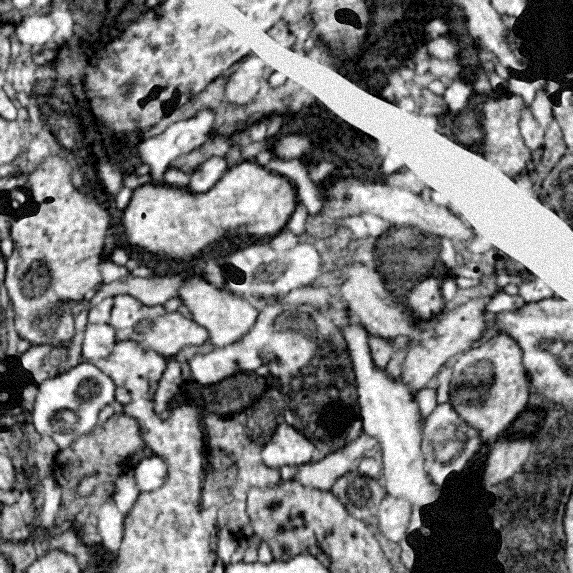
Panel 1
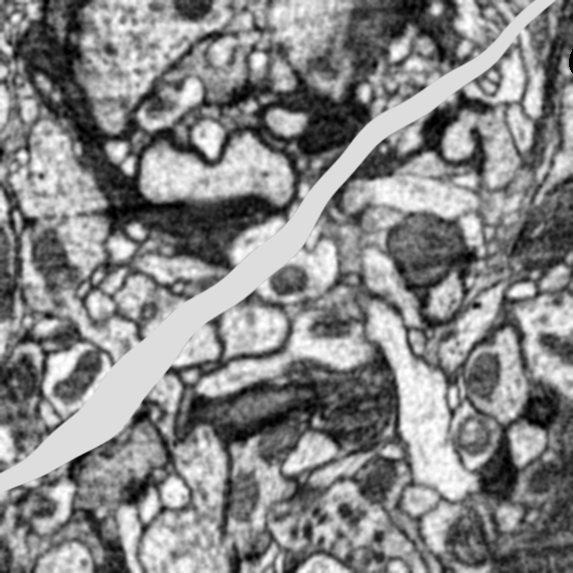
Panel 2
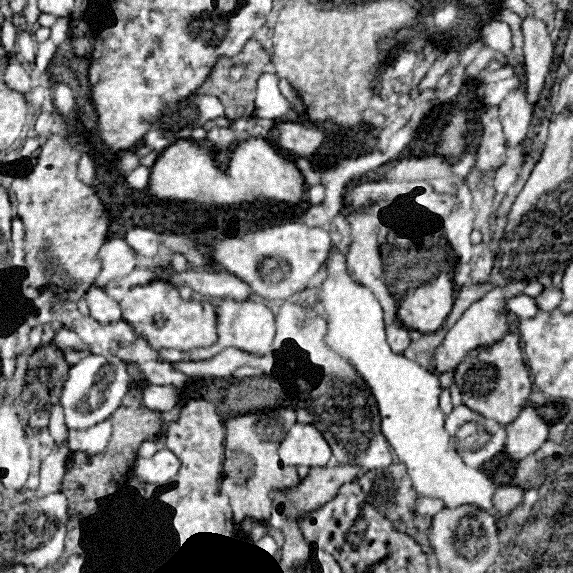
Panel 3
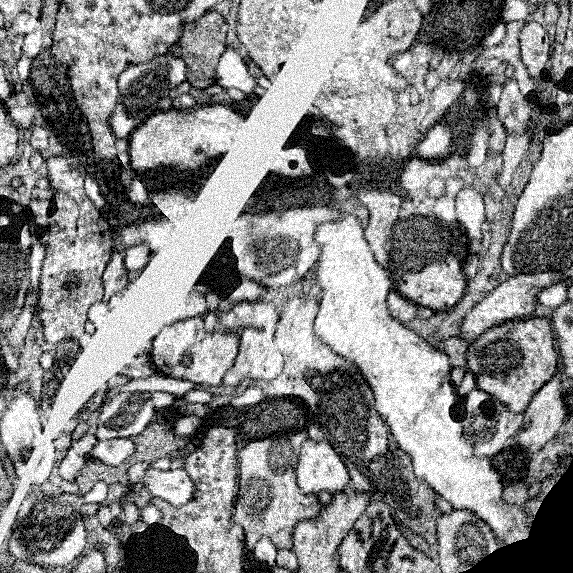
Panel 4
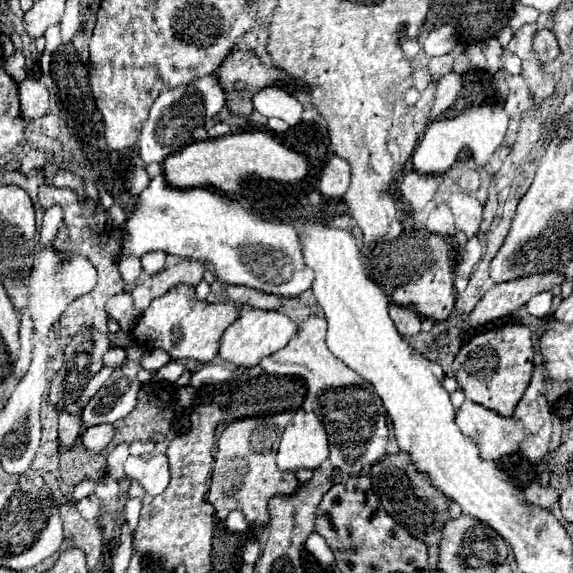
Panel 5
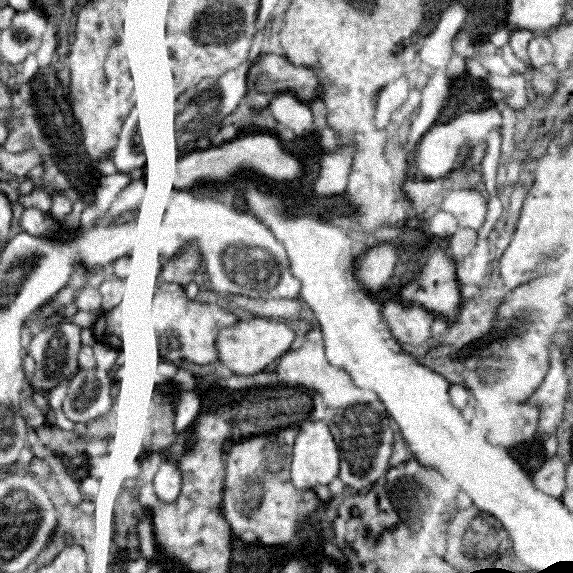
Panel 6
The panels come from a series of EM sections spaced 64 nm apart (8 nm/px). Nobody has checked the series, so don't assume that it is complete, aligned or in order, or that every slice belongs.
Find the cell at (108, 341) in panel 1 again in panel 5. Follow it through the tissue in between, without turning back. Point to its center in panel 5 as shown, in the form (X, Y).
(120, 307)

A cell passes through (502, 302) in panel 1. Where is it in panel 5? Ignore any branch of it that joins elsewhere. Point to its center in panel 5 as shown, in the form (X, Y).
(539, 306)

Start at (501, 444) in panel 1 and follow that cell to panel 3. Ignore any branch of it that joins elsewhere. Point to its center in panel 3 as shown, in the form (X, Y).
(527, 432)

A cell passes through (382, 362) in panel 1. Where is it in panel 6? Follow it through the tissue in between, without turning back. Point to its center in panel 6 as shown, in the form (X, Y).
(410, 324)

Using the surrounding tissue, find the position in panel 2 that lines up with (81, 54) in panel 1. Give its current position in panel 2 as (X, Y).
(69, 11)

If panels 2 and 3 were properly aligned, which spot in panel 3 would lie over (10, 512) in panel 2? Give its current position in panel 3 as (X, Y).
(6, 534)

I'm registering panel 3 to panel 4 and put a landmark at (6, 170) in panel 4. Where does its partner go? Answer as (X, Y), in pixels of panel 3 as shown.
(1, 153)

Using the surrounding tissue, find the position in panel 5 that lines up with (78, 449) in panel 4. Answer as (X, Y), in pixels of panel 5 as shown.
(64, 441)

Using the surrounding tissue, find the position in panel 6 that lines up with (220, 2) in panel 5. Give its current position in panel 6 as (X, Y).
(247, 0)

